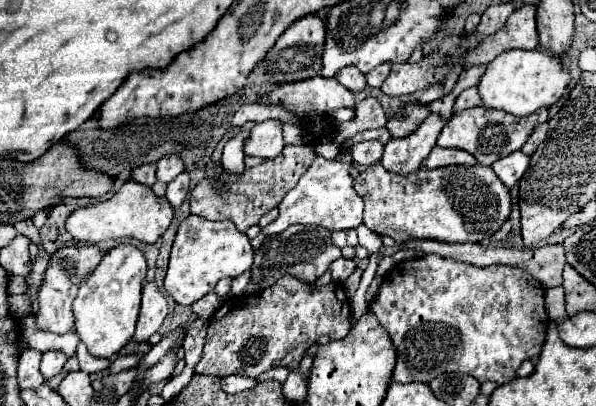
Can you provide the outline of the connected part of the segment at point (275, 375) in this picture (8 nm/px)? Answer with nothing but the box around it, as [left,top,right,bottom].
[256,367,288,383]

